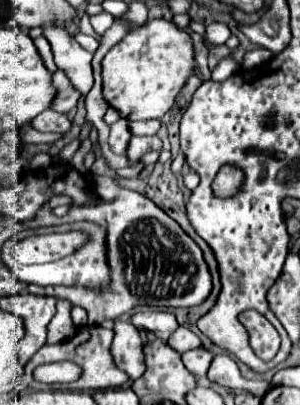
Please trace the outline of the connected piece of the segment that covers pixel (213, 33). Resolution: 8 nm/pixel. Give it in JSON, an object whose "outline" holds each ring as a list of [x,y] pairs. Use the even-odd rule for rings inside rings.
{"outline":[[[213,22],[213,24],[209,24],[209,26],[205,28],[205,42],[213,44],[213,46],[225,44],[225,40],[227,40],[229,36],[231,36],[229,28],[227,28],[225,24],[221,24],[221,22]]]}

